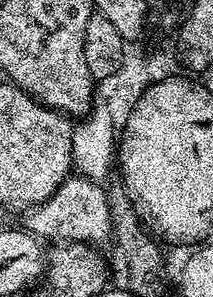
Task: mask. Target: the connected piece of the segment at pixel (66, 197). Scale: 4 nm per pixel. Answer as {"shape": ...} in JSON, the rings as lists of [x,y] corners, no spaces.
{"shape":[[[79,174],[67,177],[46,202],[39,203],[25,215],[25,229],[42,240],[54,237],[57,241],[89,242],[97,246],[103,244],[109,236],[111,239],[114,227],[110,202],[102,195],[100,187],[97,181]]]}

